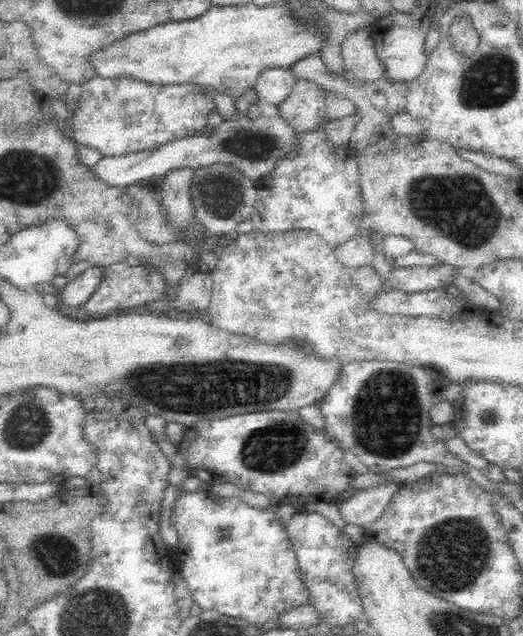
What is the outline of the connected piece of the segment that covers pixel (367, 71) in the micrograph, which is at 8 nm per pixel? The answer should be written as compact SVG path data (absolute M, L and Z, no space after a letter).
M368 30L352 31L345 43L341 44L343 66L357 77L365 80L389 80L389 69L385 61L379 59Z

